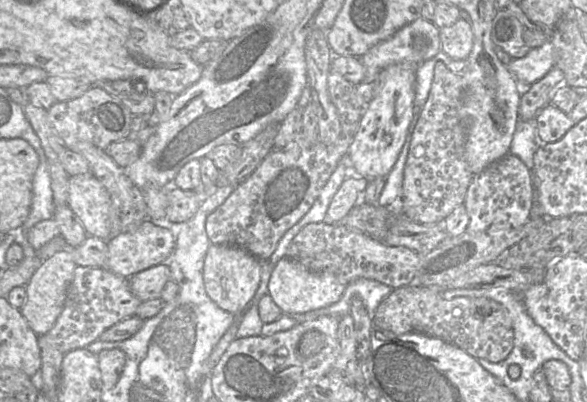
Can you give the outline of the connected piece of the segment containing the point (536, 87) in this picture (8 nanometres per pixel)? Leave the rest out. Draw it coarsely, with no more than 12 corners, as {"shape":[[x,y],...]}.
{"shape":[[553,66],[540,80],[523,87],[519,119],[533,120],[563,84]]}

